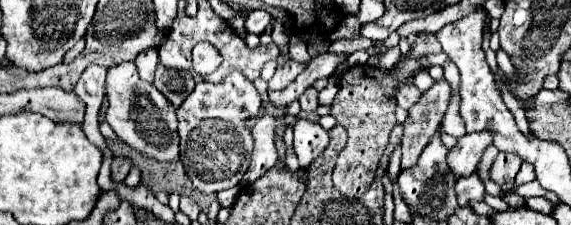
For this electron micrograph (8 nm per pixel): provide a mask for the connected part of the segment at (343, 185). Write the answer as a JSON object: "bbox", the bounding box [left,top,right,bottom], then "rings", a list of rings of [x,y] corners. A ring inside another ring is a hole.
{"bbox":[330,32,436,198],"rings":[[[420,32],[416,34],[416,40],[410,44],[410,52],[402,54],[400,62],[390,68],[390,70],[380,70],[374,66],[350,66],[342,78],[340,78],[340,88],[338,94],[334,98],[334,102],[330,104],[330,114],[344,124],[344,128],[348,130],[348,142],[344,146],[344,150],[338,154],[336,160],[336,170],[334,170],[334,186],[342,196],[348,198],[358,198],[362,196],[370,184],[374,182],[380,158],[388,146],[390,140],[390,132],[396,124],[396,94],[402,86],[406,84],[414,84],[414,76],[410,78],[398,78],[398,70],[402,66],[404,60],[408,58],[416,58],[416,56],[430,56],[436,52],[436,36],[430,32]]]}

